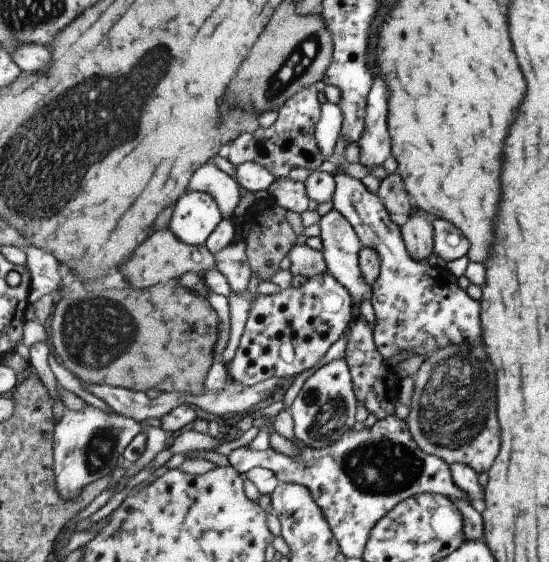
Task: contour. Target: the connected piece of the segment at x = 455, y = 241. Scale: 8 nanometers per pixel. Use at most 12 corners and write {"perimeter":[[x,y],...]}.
{"perimeter":[[447,221],[434,222],[434,253],[445,262],[467,256],[471,243]]}

